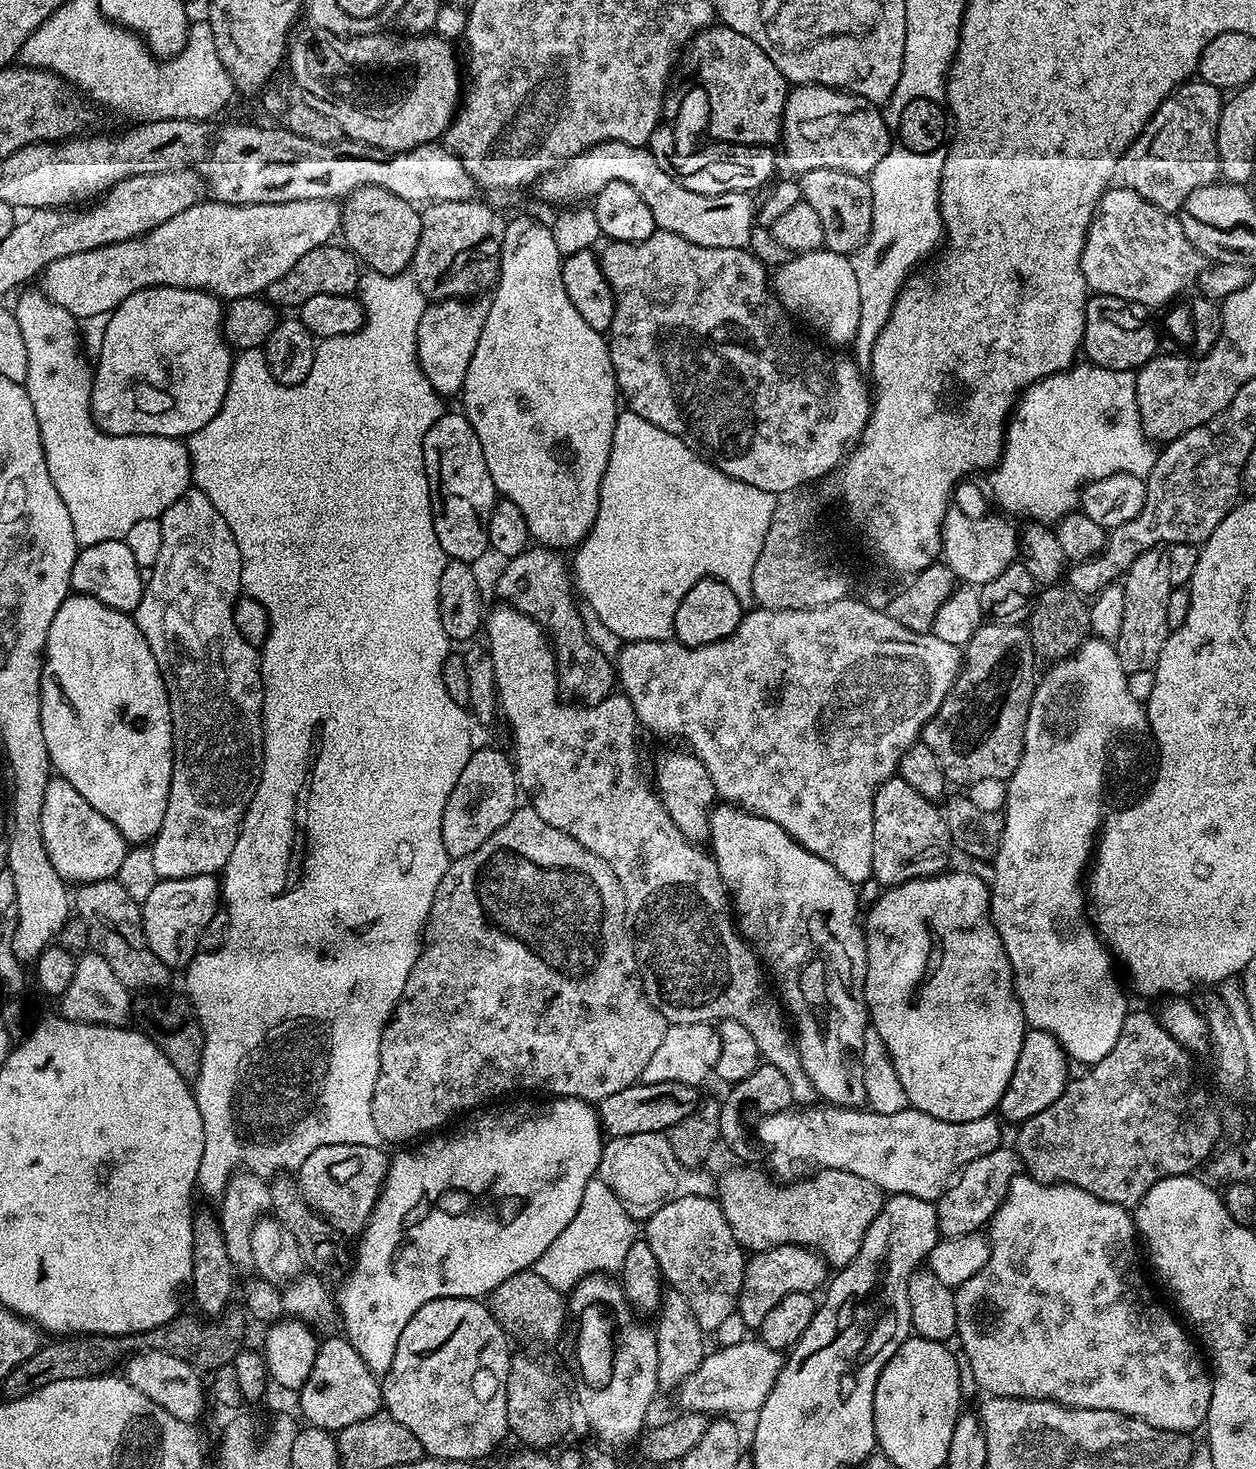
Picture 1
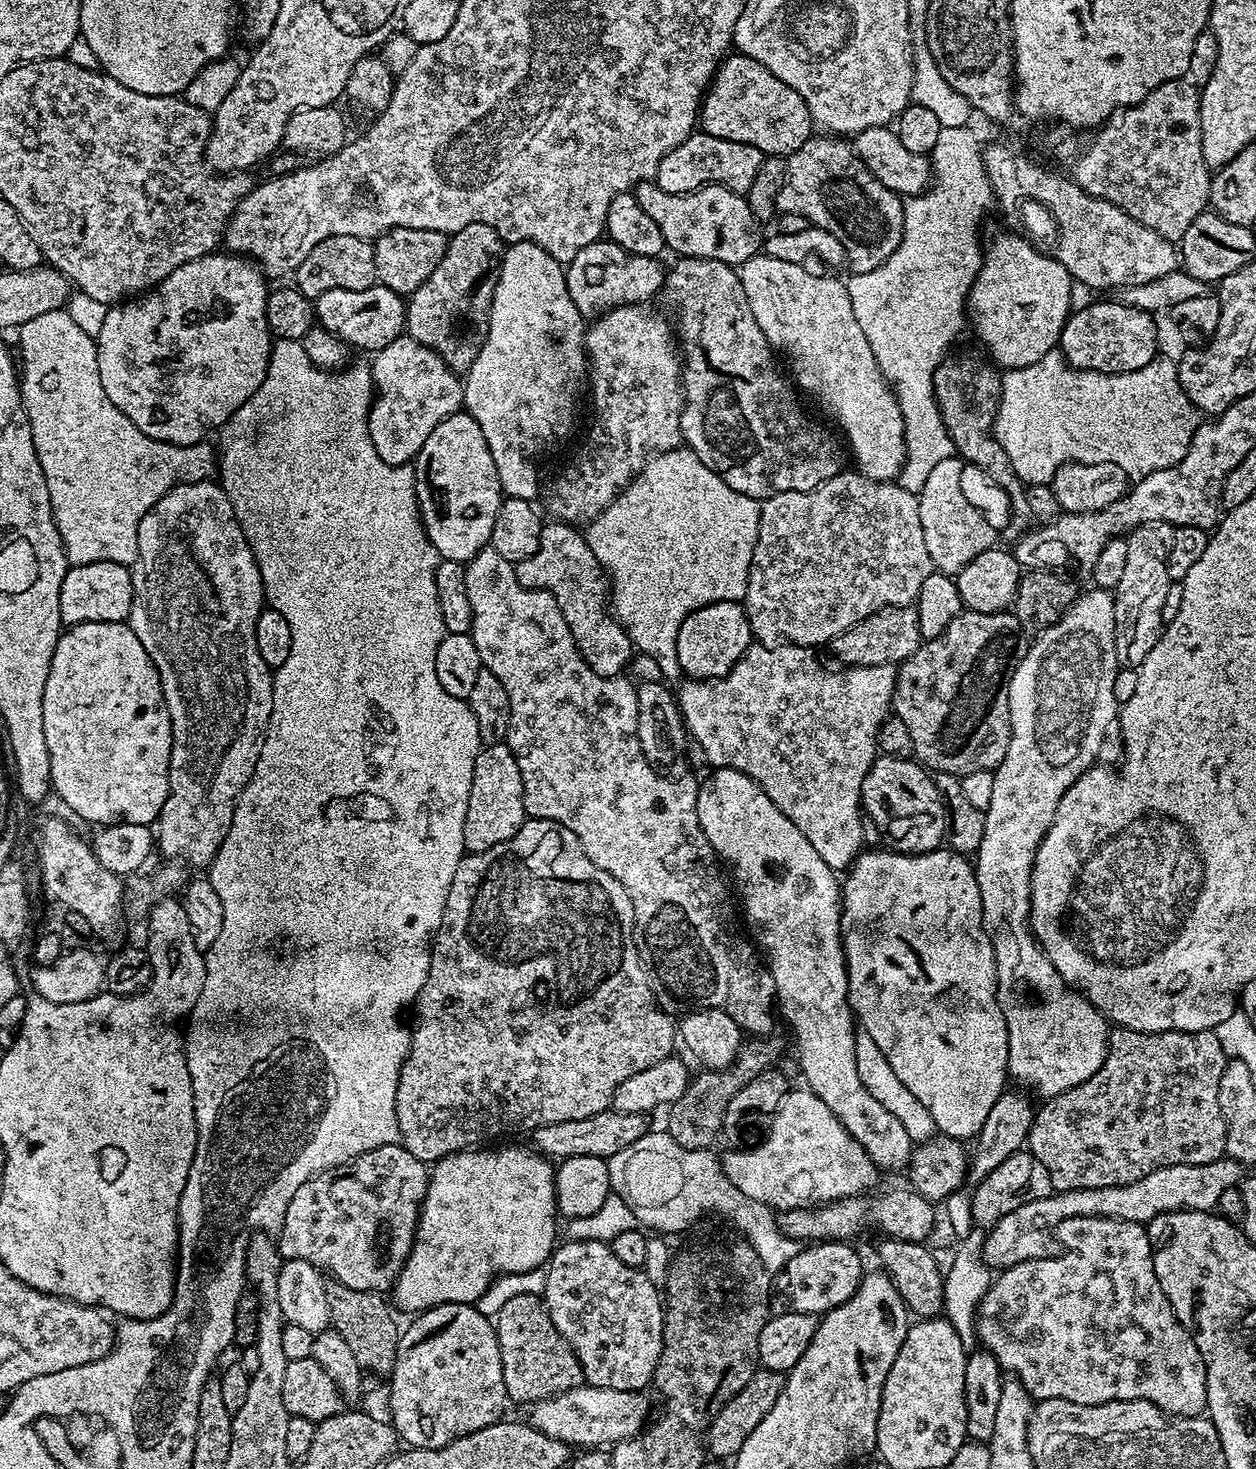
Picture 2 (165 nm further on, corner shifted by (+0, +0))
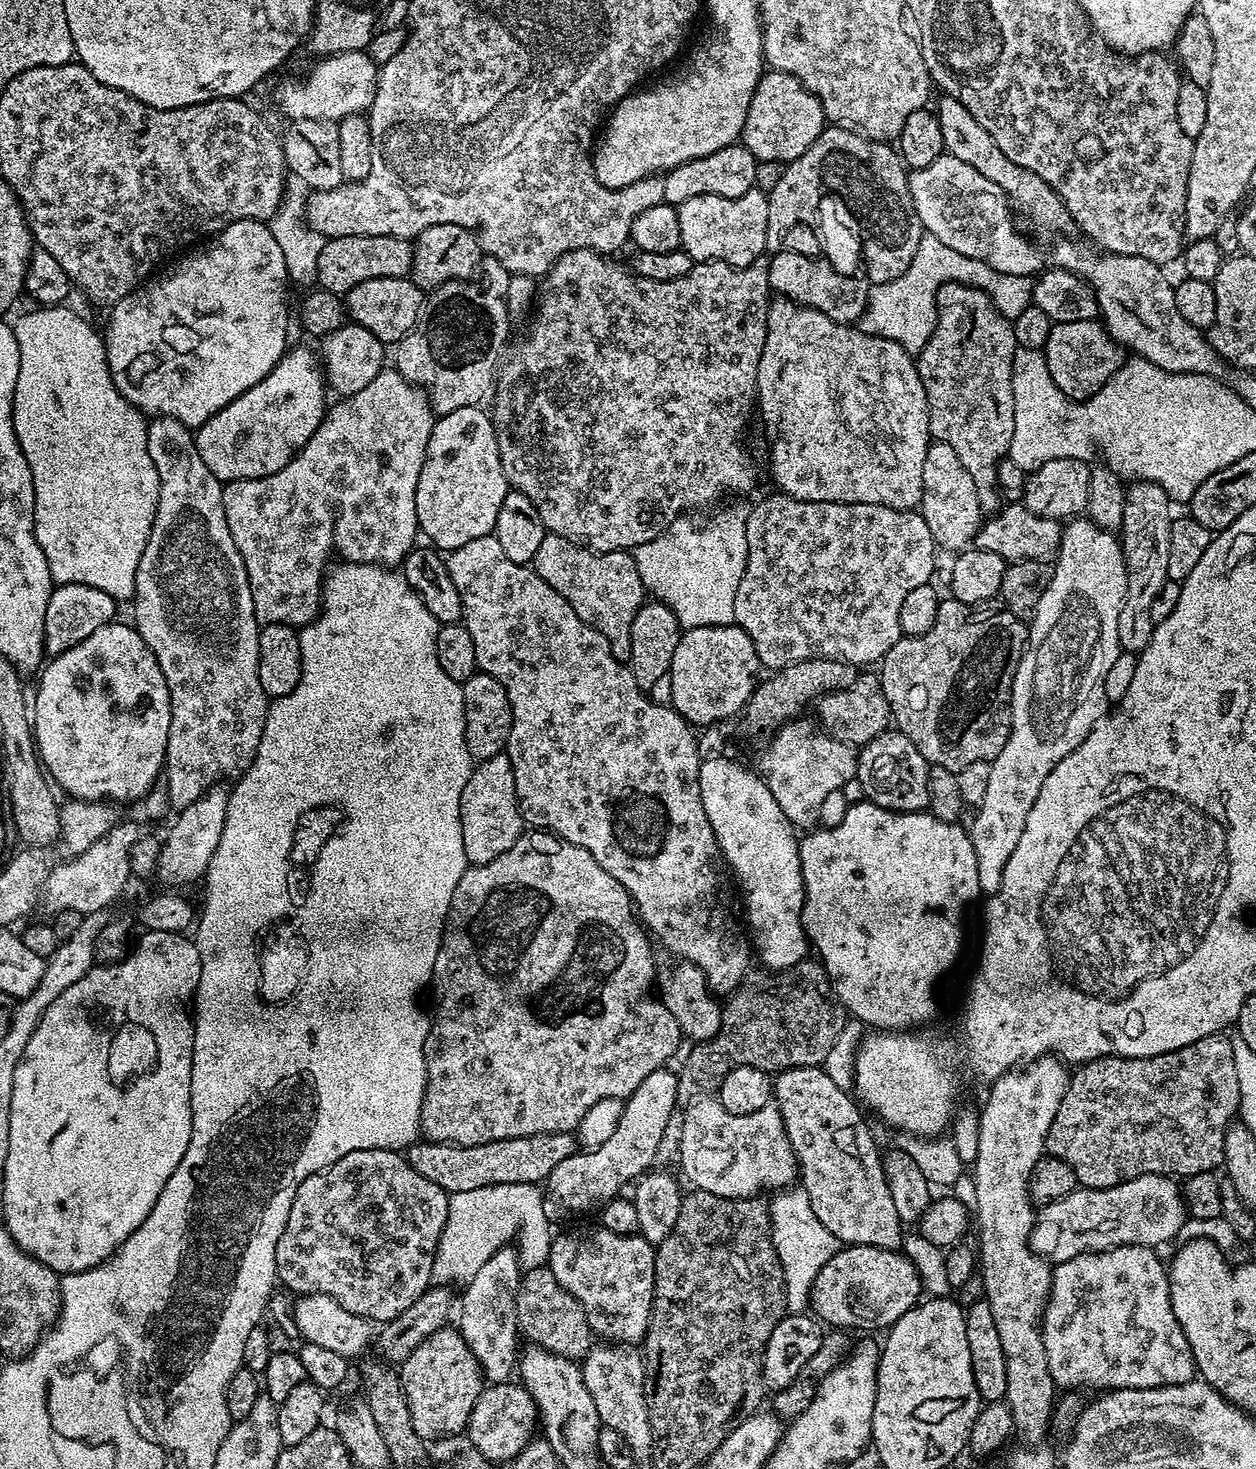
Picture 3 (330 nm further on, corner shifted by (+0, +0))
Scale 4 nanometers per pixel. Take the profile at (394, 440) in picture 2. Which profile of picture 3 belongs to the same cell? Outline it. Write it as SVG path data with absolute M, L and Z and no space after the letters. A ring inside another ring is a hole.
M385 370L376 375L370 386L362 386L358 394L345 396L339 402L327 409L324 420L314 430L310 442L293 456L282 470L273 476L263 476L253 480L229 480L222 487L222 506L226 510L226 522L230 526L230 534L234 534L234 546L242 554L242 562L246 566L246 574L250 582L250 594L254 600L254 614L261 625L291 624L303 626L312 623L320 615L320 598L322 581L329 567L328 555L332 547L341 552L345 561L353 564L378 564L381 566L396 566L412 551L418 540L416 527L416 491L418 490L418 474L422 474L422 462L426 458L426 446L430 442L434 413L428 402L428 393L423 388L410 383L400 371Z

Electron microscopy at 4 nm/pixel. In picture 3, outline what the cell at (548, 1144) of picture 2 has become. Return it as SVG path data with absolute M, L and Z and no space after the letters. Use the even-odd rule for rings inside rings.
M543 1132L533 1136L502 1138L498 1142L462 1147L418 1140L408 1146L406 1159L424 1178L449 1194L467 1192L500 1183L526 1183L539 1185L566 1158L578 1152L578 1140L572 1132Z

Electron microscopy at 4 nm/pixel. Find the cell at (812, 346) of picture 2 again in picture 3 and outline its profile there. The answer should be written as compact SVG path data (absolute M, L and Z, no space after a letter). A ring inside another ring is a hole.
M777 295L768 306L768 333L756 375L756 396L758 412L760 408L765 422L777 432L777 436L772 440L772 472L777 486L780 487L777 489L783 495L793 496L795 500L812 502L881 504L901 510L919 509L924 489L922 470L926 466L926 454L930 443L927 396L913 353L906 351L898 342L881 336L872 336L868 331L856 326L840 324L837 320L831 320L825 312L819 312L817 308L810 308L807 304Z

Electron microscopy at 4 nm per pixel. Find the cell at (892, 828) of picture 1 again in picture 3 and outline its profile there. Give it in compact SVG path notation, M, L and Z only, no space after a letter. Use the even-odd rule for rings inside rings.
M899 730L883 732L877 740L863 745L859 749L856 761L855 779L860 780L860 788L871 803L879 808L888 808L891 812L922 812L927 809L930 786L926 758Z

